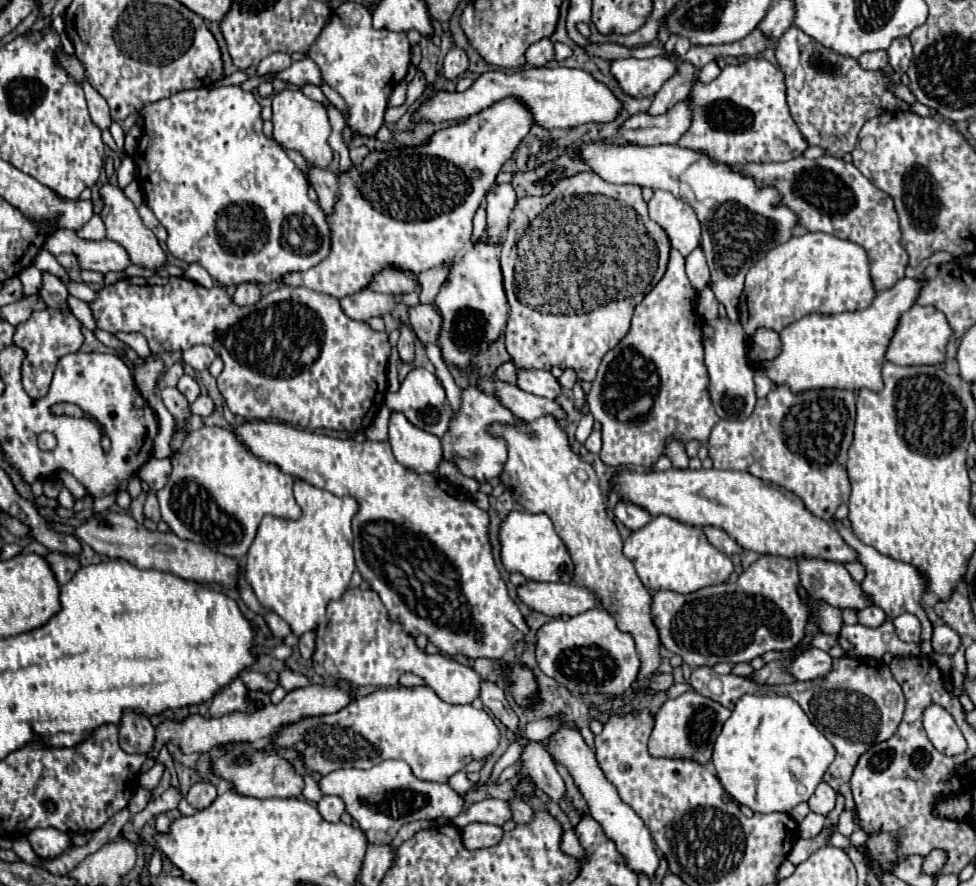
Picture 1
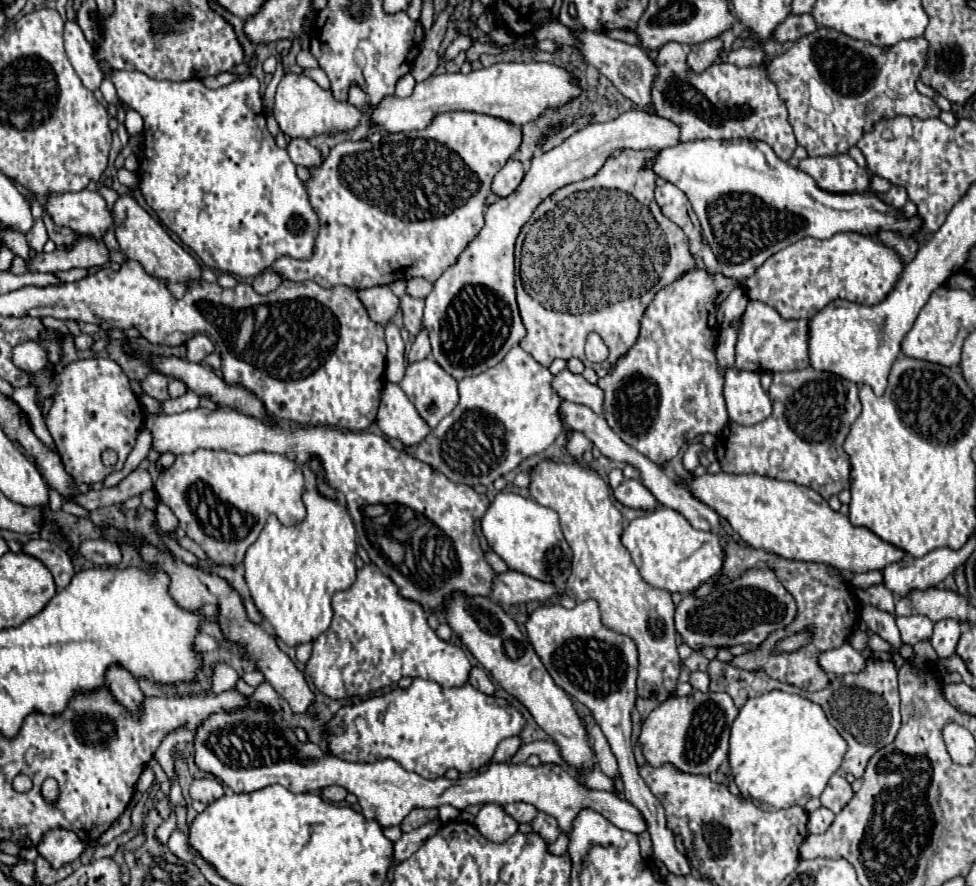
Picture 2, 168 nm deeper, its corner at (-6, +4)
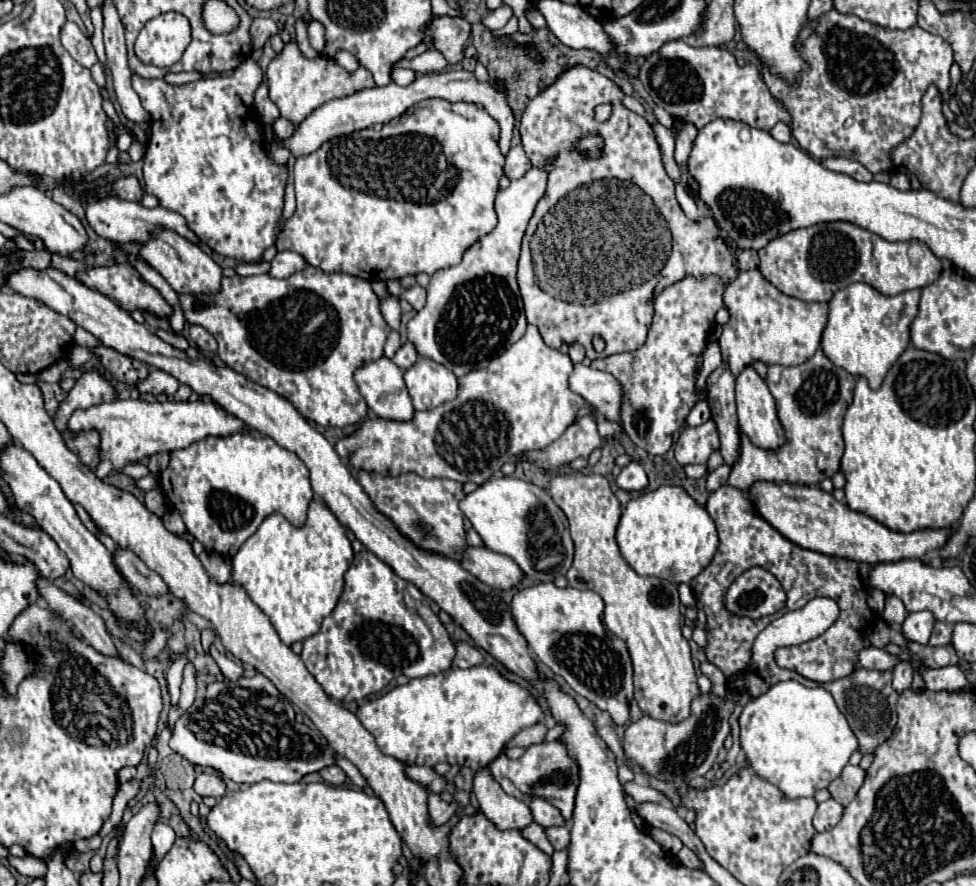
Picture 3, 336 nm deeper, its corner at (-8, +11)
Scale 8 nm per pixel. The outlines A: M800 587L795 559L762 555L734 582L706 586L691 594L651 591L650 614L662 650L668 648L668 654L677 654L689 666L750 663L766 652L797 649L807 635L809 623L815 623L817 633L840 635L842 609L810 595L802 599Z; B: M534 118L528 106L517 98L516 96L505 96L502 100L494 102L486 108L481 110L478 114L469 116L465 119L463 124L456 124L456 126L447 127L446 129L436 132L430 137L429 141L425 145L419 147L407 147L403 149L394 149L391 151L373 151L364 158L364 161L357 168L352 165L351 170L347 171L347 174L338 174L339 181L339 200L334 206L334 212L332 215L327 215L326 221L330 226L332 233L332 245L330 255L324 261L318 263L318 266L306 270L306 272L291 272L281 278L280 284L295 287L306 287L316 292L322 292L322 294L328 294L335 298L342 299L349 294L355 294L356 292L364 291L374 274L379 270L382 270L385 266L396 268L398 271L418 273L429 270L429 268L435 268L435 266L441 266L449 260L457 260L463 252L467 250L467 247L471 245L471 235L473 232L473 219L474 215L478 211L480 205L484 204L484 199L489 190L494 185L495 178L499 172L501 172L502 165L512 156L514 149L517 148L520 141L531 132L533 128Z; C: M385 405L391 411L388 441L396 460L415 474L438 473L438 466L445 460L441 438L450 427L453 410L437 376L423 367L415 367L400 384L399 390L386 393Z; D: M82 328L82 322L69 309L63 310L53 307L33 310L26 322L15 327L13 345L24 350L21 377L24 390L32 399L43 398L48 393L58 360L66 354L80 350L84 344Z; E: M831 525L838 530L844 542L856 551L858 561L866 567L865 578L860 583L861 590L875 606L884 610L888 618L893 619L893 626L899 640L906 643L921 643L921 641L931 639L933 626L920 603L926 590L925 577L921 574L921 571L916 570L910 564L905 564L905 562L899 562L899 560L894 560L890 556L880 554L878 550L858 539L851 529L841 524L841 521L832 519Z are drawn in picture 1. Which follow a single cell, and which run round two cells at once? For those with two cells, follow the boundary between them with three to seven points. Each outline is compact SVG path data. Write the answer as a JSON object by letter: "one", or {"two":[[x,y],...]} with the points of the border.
{"A":"one","B":"one","C":{"two":[[391,411],[399,411],[413,425],[440,438]]},"D":"one","E":{"two":[[892,618],[900,613],[913,613],[921,624],[921,640]]}}

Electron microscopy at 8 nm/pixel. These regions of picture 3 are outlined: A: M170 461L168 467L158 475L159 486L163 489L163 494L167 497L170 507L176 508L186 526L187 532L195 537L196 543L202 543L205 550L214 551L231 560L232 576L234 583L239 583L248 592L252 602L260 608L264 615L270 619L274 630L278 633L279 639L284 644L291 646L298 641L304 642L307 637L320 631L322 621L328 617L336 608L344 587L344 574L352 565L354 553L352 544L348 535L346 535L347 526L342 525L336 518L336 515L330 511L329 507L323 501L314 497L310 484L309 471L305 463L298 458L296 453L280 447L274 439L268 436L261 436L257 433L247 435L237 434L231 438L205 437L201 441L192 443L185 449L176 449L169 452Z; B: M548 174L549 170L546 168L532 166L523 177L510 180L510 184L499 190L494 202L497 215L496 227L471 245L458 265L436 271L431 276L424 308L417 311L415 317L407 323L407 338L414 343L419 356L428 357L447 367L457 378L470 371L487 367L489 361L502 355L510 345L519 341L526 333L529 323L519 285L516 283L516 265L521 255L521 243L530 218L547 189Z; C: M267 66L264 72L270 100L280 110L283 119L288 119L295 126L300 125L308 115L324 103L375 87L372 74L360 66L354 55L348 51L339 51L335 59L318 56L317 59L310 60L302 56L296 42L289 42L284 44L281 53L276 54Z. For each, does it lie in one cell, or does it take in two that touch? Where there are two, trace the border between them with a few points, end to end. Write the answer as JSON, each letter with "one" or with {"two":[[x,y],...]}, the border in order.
{"A":{"two":[[314,497],[308,504],[302,524],[295,526],[279,512],[272,512],[230,559]]},"B":"one","C":{"two":[[334,60],[350,73],[361,66]]}}

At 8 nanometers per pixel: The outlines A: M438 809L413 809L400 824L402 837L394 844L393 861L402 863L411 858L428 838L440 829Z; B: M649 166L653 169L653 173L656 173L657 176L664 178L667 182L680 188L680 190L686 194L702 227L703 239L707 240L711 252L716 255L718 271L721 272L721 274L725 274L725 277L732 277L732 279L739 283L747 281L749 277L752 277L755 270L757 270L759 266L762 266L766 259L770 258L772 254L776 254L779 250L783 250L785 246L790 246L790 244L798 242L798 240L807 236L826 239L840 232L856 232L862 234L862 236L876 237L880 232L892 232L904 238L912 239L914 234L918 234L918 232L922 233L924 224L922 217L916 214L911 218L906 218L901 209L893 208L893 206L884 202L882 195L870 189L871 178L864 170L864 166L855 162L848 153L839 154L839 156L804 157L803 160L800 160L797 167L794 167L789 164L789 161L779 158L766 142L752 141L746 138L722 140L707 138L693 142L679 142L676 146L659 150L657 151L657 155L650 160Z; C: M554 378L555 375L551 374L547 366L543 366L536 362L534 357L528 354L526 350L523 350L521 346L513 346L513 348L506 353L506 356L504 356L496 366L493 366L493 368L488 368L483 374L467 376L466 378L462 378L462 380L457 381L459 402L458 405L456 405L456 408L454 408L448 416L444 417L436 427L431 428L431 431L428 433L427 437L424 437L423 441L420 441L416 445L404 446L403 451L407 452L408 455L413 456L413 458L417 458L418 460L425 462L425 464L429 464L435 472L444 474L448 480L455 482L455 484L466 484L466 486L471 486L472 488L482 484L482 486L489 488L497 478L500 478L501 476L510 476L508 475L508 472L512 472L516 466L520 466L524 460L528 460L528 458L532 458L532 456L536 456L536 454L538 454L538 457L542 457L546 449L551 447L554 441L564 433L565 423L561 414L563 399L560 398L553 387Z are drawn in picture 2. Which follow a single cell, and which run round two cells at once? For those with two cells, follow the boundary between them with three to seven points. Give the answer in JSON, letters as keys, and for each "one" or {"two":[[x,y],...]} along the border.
{"A":{"two":[[437,819],[427,821],[410,831],[402,833]]},"B":{"two":[[797,167],[807,173],[819,187],[832,192],[864,191],[869,189]]},"C":"one"}

